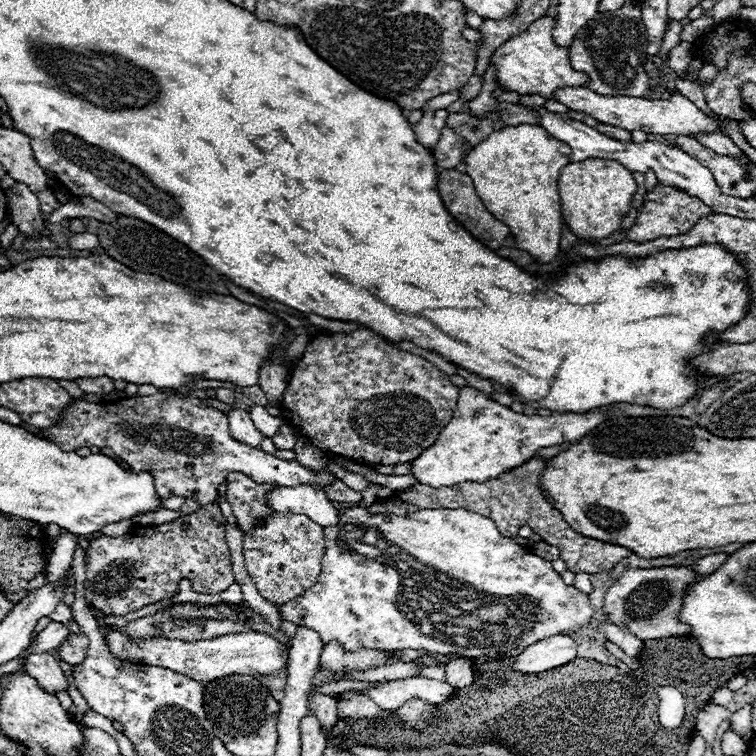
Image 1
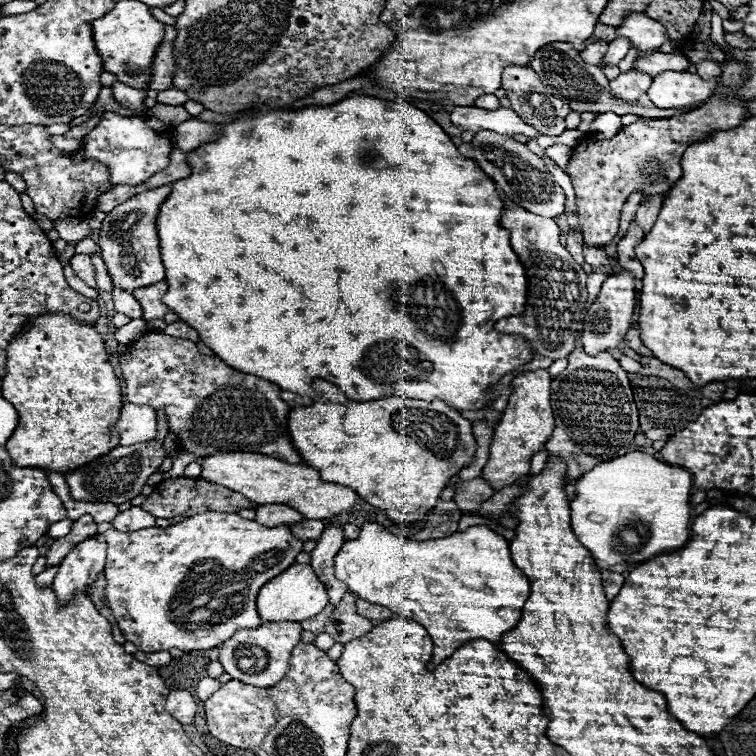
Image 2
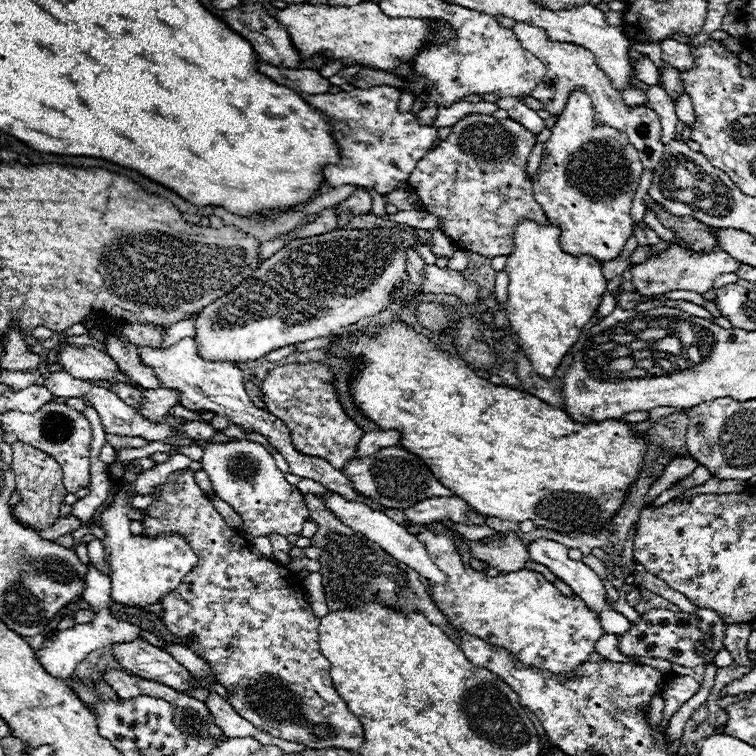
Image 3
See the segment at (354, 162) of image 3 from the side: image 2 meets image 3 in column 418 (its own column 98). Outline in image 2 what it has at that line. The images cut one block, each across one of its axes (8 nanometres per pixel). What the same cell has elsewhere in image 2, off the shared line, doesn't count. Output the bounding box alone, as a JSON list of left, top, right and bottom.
[64,112,172,186]

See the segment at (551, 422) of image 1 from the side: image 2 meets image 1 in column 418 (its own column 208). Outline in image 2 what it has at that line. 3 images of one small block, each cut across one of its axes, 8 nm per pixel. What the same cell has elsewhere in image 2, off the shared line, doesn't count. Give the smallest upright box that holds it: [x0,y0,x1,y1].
[200,452,358,520]

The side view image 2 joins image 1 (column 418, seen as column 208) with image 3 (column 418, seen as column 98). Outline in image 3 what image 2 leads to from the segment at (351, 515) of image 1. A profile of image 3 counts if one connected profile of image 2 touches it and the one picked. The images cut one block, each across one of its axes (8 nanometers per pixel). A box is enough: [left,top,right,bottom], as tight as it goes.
[416,532,604,678]

